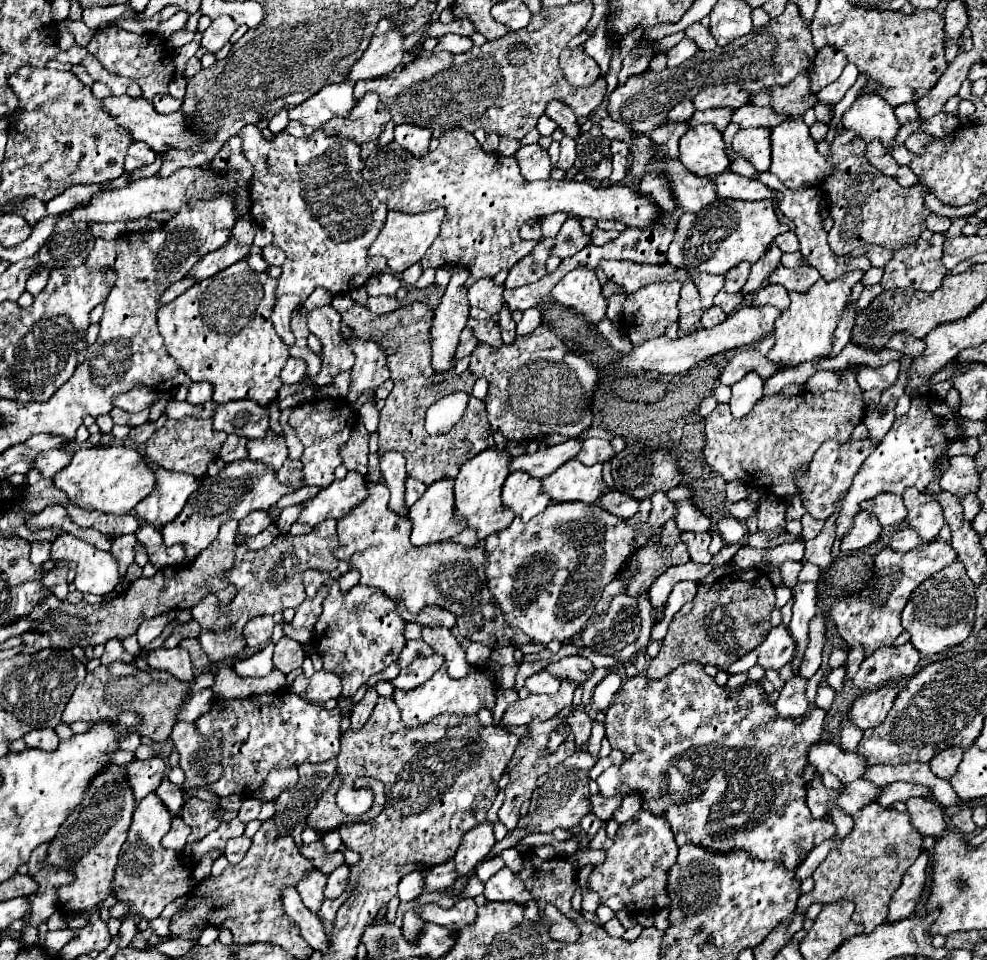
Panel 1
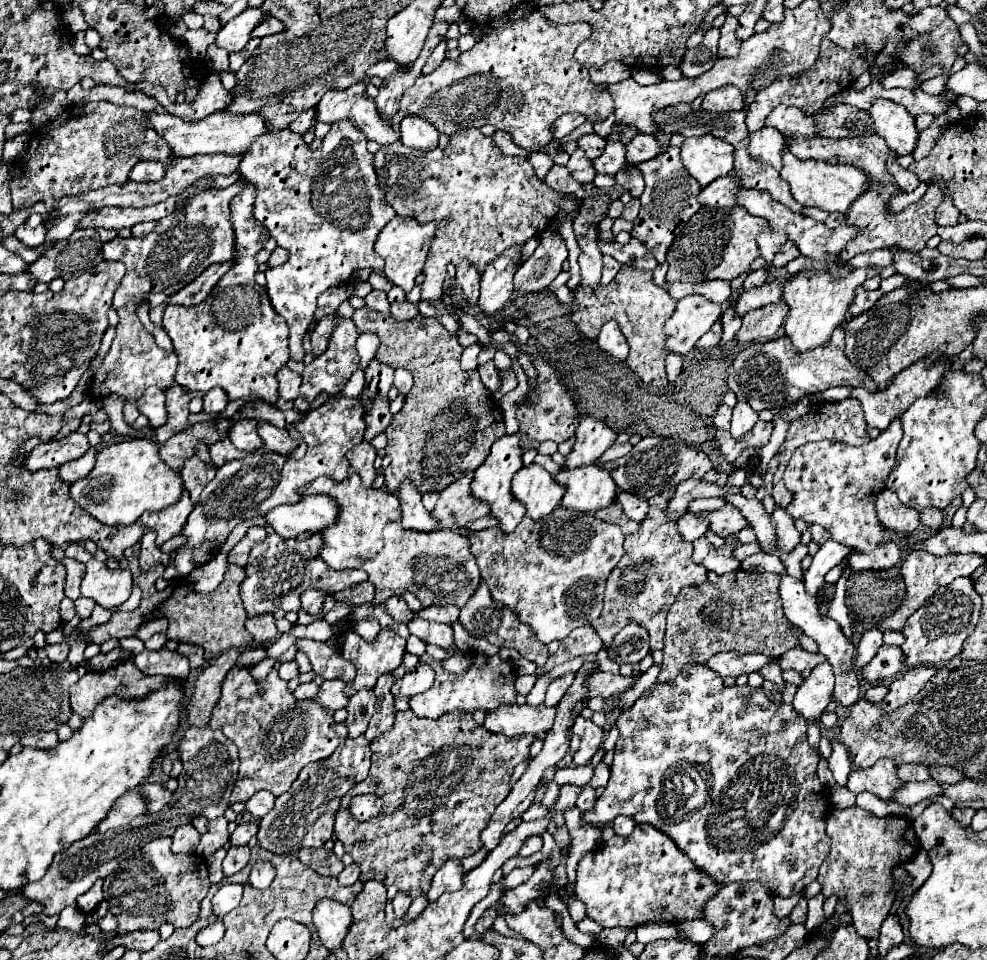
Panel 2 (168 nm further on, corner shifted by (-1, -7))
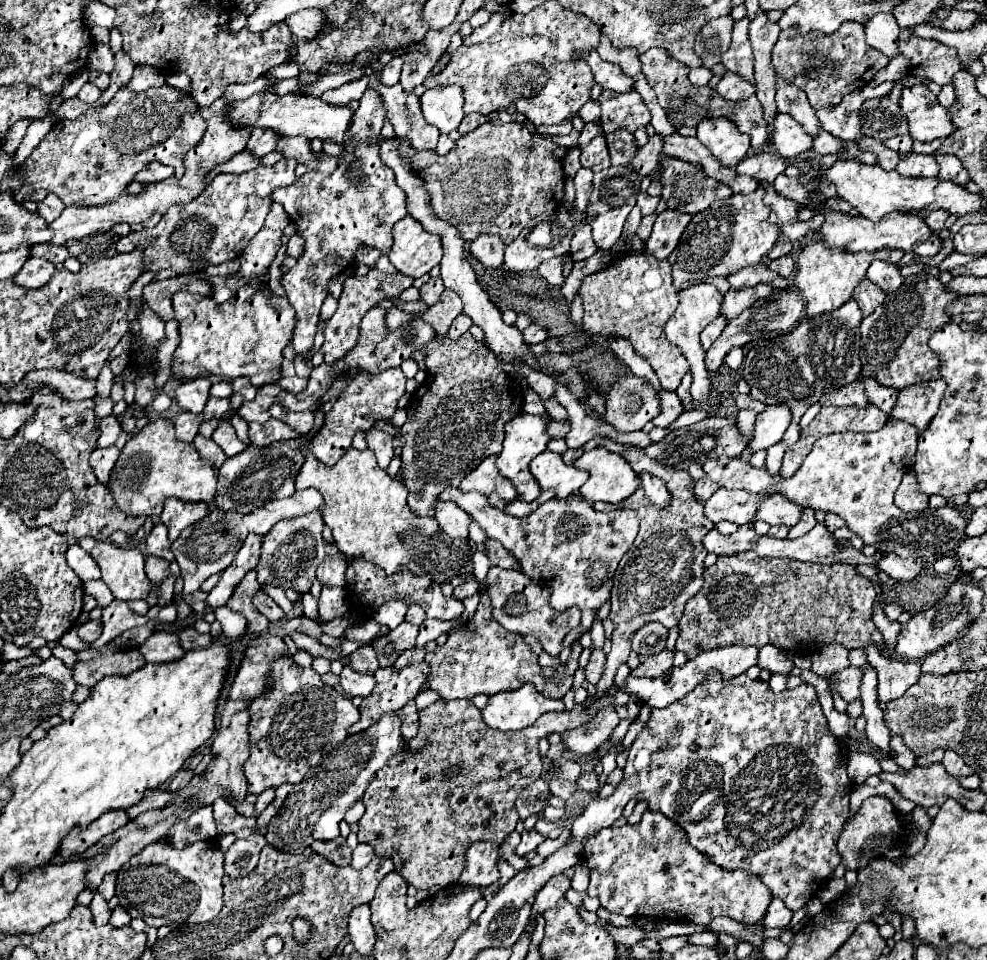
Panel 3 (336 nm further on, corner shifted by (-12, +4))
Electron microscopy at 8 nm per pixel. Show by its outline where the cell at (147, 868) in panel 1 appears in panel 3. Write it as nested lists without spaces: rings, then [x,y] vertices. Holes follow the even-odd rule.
[[[163,839],[147,845],[139,855],[129,859],[125,867],[117,873],[117,897],[119,905],[129,911],[133,919],[143,919],[153,927],[179,927],[185,923],[205,923],[211,921],[223,907],[223,851],[215,841],[197,841],[183,851],[173,849]]]

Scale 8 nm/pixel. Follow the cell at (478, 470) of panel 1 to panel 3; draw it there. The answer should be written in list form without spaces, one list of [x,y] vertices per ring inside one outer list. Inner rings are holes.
[[[519,413],[515,419],[511,419],[505,425],[505,441],[503,441],[503,451],[497,457],[497,469],[501,475],[505,475],[507,479],[511,479],[519,491],[519,497],[523,501],[533,501],[539,497],[541,489],[537,487],[531,471],[529,471],[529,463],[533,457],[537,457],[541,451],[547,449],[547,443],[551,441],[547,435],[547,425],[545,419],[541,419],[541,415],[529,415],[529,413]]]

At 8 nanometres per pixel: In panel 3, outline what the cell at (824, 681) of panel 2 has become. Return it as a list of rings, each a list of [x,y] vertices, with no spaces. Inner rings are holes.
[[[847,667],[843,671],[837,671],[835,673],[837,681],[829,685],[829,689],[835,693],[839,691],[841,697],[851,703],[855,699],[859,699],[859,685],[861,685],[861,669],[857,667]]]

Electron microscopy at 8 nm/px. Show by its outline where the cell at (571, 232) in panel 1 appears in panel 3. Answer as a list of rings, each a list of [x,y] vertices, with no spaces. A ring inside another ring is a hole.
[[[665,209],[663,213],[659,213],[653,225],[653,233],[645,245],[645,251],[649,251],[657,259],[667,259],[671,251],[677,247],[679,237],[691,219],[693,215],[685,215],[673,209]]]

